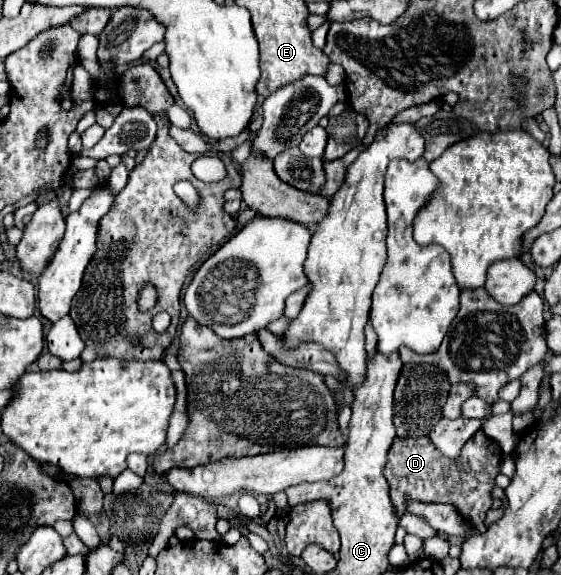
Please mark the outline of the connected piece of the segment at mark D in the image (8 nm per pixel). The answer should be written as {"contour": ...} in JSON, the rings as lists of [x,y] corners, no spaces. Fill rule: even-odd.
{"contour":[[[481,431],[465,443],[465,449],[457,461],[441,457],[429,437],[407,437],[393,441],[383,475],[389,481],[390,499],[399,517],[406,512],[406,501],[410,499],[423,503],[451,503],[469,523],[473,523],[479,531],[485,531],[487,527],[483,519],[493,503],[491,491],[495,487],[495,477],[499,475],[499,459],[499,445]]]}

